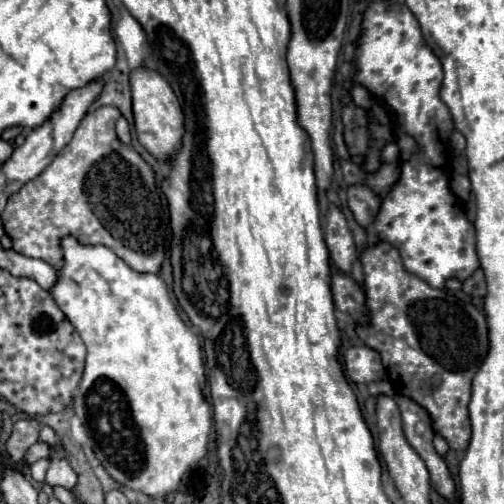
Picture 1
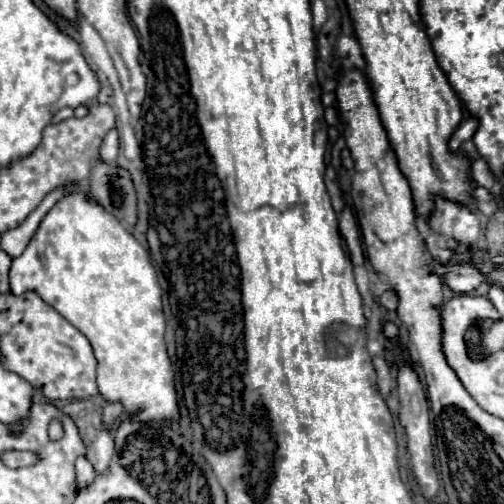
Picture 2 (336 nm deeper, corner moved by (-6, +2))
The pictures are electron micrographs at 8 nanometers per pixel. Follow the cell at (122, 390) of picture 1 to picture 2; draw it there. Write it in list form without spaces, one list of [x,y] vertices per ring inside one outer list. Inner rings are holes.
[[[83,193],[65,195],[45,215],[45,219],[41,221],[35,237],[31,239],[31,243],[27,245],[27,249],[23,251],[23,255],[13,261],[11,273],[9,273],[9,281],[11,281],[11,291],[15,295],[21,295],[23,291],[35,291],[35,293],[39,293],[39,297],[45,303],[49,303],[51,307],[55,307],[71,325],[75,325],[89,339],[89,343],[91,343],[91,347],[95,351],[95,359],[97,359],[97,387],[99,387],[99,395],[103,397],[103,401],[107,405],[121,403],[121,407],[129,415],[129,419],[143,421],[143,423],[177,421],[179,419],[179,403],[177,403],[177,391],[175,391],[175,363],[167,355],[167,345],[165,345],[165,317],[163,317],[163,301],[161,301],[163,291],[161,291],[161,285],[157,281],[157,273],[155,273],[155,267],[151,265],[151,259],[149,259],[147,249],[143,249],[137,243],[137,239],[125,229],[125,225],[119,223],[111,213],[103,211],[103,207],[97,205],[95,201],[87,201]]]

